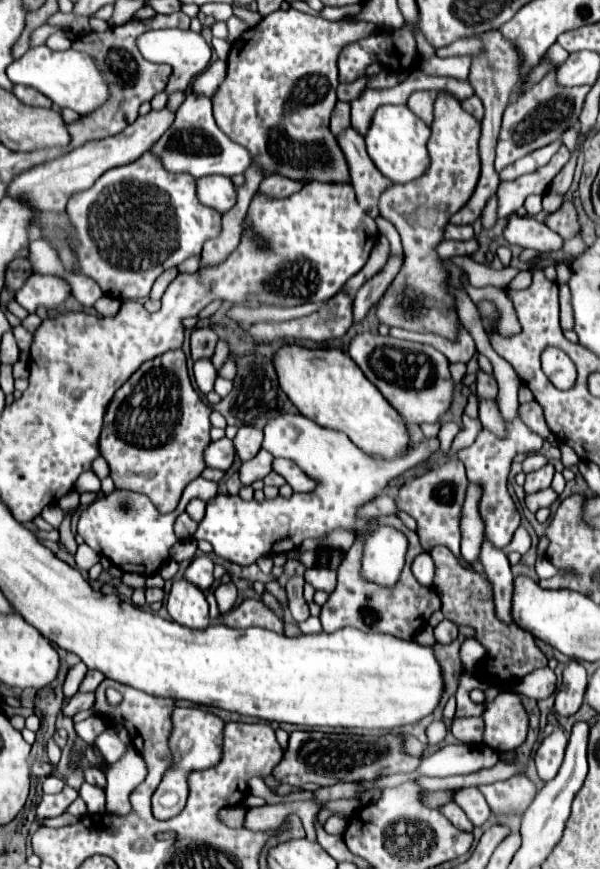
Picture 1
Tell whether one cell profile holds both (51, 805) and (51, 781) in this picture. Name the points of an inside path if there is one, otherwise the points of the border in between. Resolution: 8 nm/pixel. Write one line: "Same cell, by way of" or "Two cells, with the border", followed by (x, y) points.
Two cells, with the border (41, 793), (57, 794), (60, 793), (66, 786)

